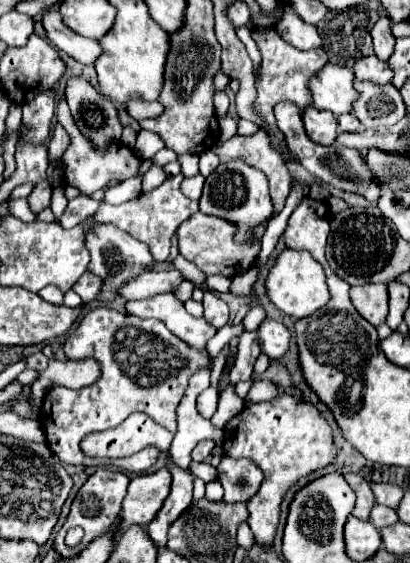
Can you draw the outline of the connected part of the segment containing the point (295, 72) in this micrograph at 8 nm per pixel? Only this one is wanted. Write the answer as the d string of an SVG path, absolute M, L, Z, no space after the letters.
M268 27L264 31L252 29L252 37L254 37L254 41L256 41L258 49L260 49L260 55L262 55L260 69L258 69L258 79L256 79L258 95L256 95L256 101L254 101L254 111L260 115L260 119L264 121L264 127L268 129L268 139L270 139L272 149L276 149L286 161L290 161L290 159L294 159L294 155L286 147L284 135L278 131L278 127L274 123L272 109L280 101L292 101L298 107L308 107L312 103L312 99L310 99L310 91L308 91L306 83L308 83L310 75L316 75L326 65L328 55L326 55L324 49L308 49L308 51L302 51L302 49L292 47L290 43L286 43L278 35L278 31L274 27Z

